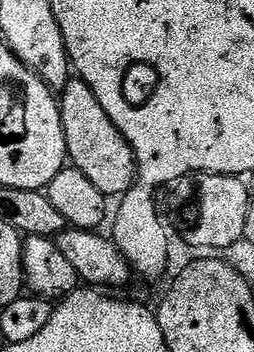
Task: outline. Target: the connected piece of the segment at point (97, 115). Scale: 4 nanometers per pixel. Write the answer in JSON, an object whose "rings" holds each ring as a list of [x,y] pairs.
{"rings":[[[72,78],[60,92],[62,125],[66,135],[66,154],[69,163],[80,169],[92,181],[92,186],[108,198],[121,198],[134,185],[136,165],[130,143],[120,134],[120,130],[104,114],[104,106],[96,102],[96,94],[77,78]]]}

